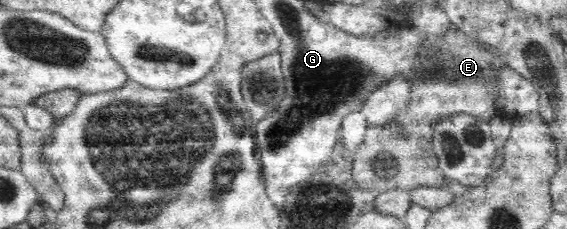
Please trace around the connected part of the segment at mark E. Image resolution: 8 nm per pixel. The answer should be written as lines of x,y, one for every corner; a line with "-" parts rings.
453,23
449,27
449,31
445,31
441,37
426,35
425,43
423,44
425,44
423,52
429,54
437,64
443,65
444,63
447,71
441,73
439,77
436,77
436,75
426,75
424,71
421,75
417,75
410,82
411,99
409,99
409,105
395,115
394,123
392,125
385,125
383,128
369,125
364,141
359,147
357,156
354,158
352,168
355,184
363,190
368,190
372,193
384,193
388,190
411,191
413,188
419,187
440,188
443,185
448,185
447,191
455,196
461,196
471,189
471,187
449,180
444,176
442,169
439,168
438,158
435,156
432,143
434,127
441,119
445,119
445,116
453,114
471,114
489,124
493,115
497,112
494,106
494,99
498,90
498,71
506,63
496,54
492,47
480,45
480,43
476,42
476,37
472,37
472,35
469,37
461,29
457,29

